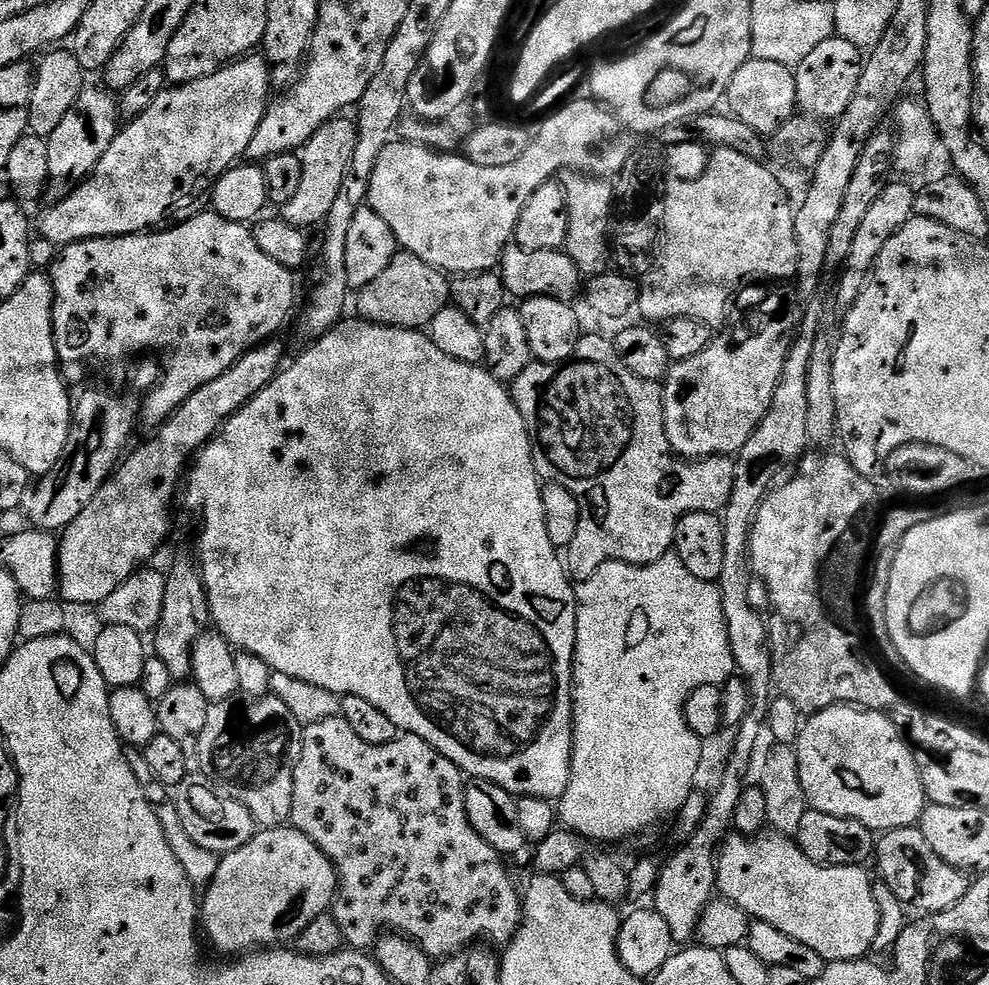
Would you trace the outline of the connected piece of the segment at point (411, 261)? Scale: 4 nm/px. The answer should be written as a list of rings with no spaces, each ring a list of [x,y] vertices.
[[[403,250],[397,251],[396,257],[370,282],[370,286],[359,289],[354,300],[356,308],[363,319],[390,326],[391,328],[427,329],[433,318],[450,304],[450,280],[445,273],[434,266],[422,262],[414,254]]]

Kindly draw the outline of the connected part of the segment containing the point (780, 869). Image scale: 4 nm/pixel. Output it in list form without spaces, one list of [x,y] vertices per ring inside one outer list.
[[[765,830],[759,836],[741,836],[732,834],[721,843],[716,857],[716,891],[723,899],[734,902],[734,906],[738,906],[753,921],[761,920],[770,926],[774,926],[774,930],[782,930],[782,934],[790,934],[790,938],[802,942],[802,946],[810,946],[810,950],[817,952],[826,962],[834,960],[862,960],[872,952],[872,943],[878,934],[878,902],[874,902],[874,883],[873,877],[870,878],[864,873],[863,867],[851,864],[850,866],[838,866],[837,868],[828,868],[825,864],[815,864],[810,858],[806,858],[806,854],[800,849],[800,845],[795,839],[779,836],[773,830]]]

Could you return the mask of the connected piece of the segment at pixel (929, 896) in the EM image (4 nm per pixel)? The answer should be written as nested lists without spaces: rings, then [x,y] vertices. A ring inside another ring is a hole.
[[[916,826],[883,833],[874,848],[874,864],[880,867],[879,879],[886,886],[890,886],[890,890],[894,890],[894,894],[898,894],[900,901],[909,909],[917,908],[920,914],[950,910],[950,906],[962,902],[970,883],[969,877],[965,873],[959,872],[957,868],[946,862],[942,862],[942,858],[938,858],[938,854],[934,854],[930,842],[926,842],[926,834],[922,834],[919,827]]]

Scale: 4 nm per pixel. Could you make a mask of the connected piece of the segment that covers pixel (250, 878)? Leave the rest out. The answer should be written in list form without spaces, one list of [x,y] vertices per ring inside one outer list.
[[[291,826],[266,828],[257,831],[246,846],[220,856],[218,874],[214,874],[202,892],[199,927],[207,943],[209,940],[224,958],[239,958],[257,950],[288,946],[310,926],[310,922],[314,922],[314,918],[331,909],[337,891],[336,868],[313,840]]]

